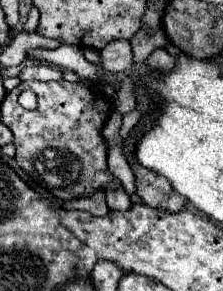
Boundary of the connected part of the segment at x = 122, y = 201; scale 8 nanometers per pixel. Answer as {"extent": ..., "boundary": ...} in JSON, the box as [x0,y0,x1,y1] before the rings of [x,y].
{"extent":[105,187,131,209],"boundary":[[[121,187],[121,189],[105,189],[105,195],[107,195],[107,205],[111,209],[129,209],[131,207],[131,197],[127,195],[127,191]]]}

